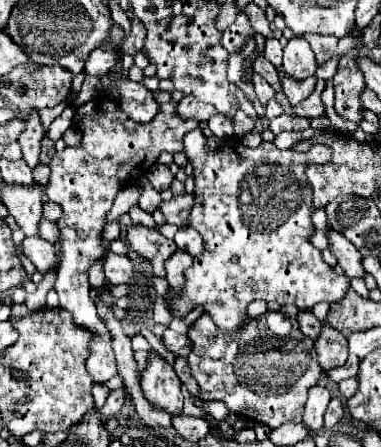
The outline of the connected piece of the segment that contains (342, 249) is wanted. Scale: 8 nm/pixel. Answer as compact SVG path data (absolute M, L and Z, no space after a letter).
M333 230L329 232L329 250L335 254L339 266L345 270L345 276L349 280L353 280L353 278L365 278L365 270L363 270L363 264L361 264L363 256L339 232L333 232Z

